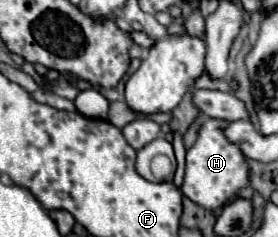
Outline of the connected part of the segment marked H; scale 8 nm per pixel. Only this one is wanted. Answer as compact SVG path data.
M208 118L198 130L194 146L186 152L186 174L180 192L182 196L206 210L220 210L228 198L232 198L238 190L250 184L248 158L244 156L240 146L232 144L224 134L228 124L228 120Z

